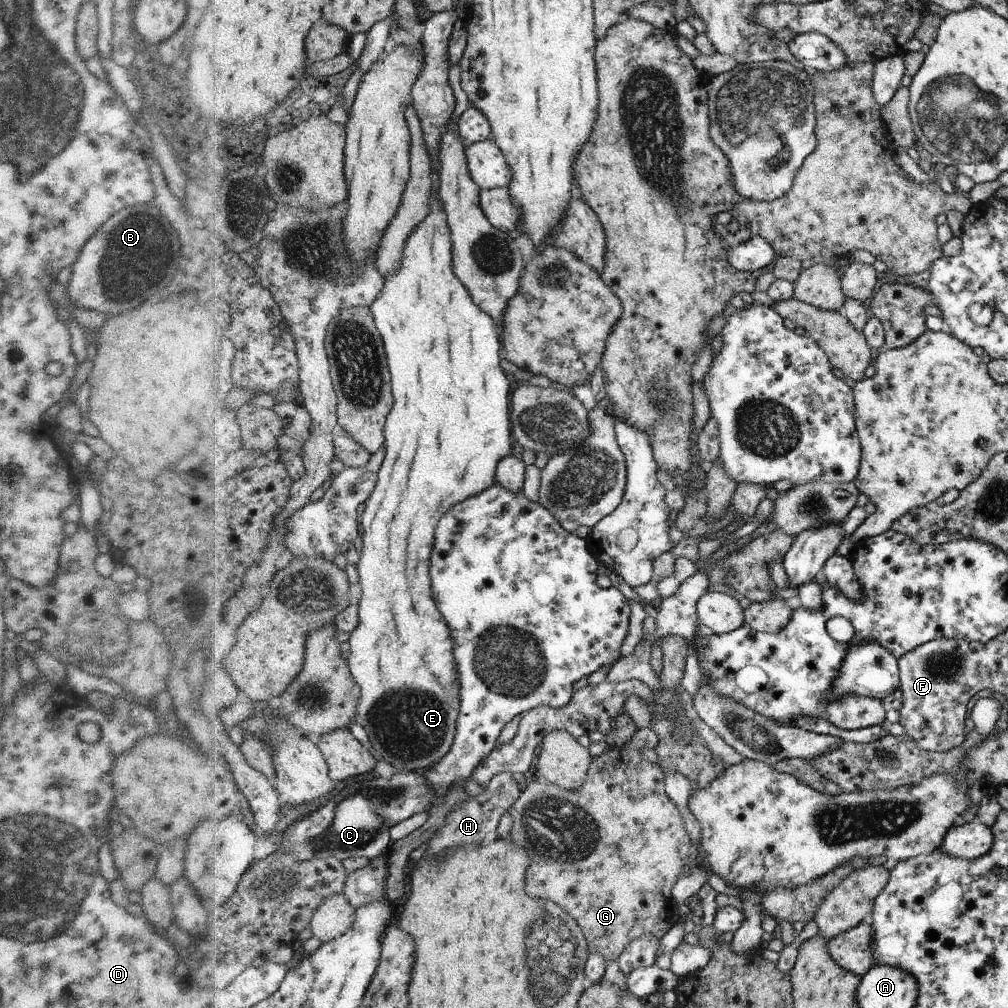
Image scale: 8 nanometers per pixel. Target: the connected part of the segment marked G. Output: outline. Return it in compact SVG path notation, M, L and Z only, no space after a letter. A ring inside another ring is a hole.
M612 747L607 753L594 757L589 768L589 776L586 777L585 784L579 789L566 790L557 784L548 783L543 779L534 780L521 792L521 796L517 798L517 802L513 808L509 809L512 820L514 820L514 813L524 813L523 822L526 828L524 836L532 844L532 872L536 872L536 874L530 874L530 880L526 879L528 894L531 897L548 899L555 902L571 917L574 917L587 940L589 954L601 954L608 963L612 960L616 961L631 940L640 938L645 934L653 934L661 939L670 930L672 920L676 918L674 916L676 914L674 908L670 910L673 897L673 894L670 894L670 890L673 890L673 886L680 880L682 868L686 864L689 864L688 860L690 860L690 846L692 846L692 842L686 831L686 827L684 827L684 819L682 819L678 808L664 791L665 774L666 770L658 763L644 759L640 750L627 749L626 747Z

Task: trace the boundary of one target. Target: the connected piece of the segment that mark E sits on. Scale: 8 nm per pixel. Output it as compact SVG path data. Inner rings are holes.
M440 192L433 194L433 211L432 214L416 229L416 232L410 237L408 246L403 260L402 270L397 275L387 278L387 283L383 294L370 307L375 314L378 322L378 328L382 330L386 338L386 348L390 354L390 366L394 372L394 394L396 394L396 406L390 413L385 431L388 434L388 454L383 462L379 472L377 489L373 497L367 502L362 511L362 526L364 535L364 548L362 556L358 563L360 572L360 585L364 590L364 596L361 598L361 622L358 628L351 634L350 644L351 652L349 653L352 672L356 677L363 690L359 713L356 718L366 727L370 733L373 748L378 758L387 760L394 765L399 771L417 771L426 772L437 765L452 749L457 739L458 717L460 714L459 692L461 691L457 654L455 653L455 636L451 629L450 623L442 614L439 602L435 597L433 589L433 578L431 575L432 554L434 554L434 544L436 544L436 530L440 526L440 520L444 514L454 510L458 502L465 501L467 498L479 495L483 490L489 489L496 483L497 466L503 458L512 455L512 434L510 434L511 412L508 406L508 396L510 396L510 382L500 366L500 344L498 340L498 330L494 326L492 316L482 312L475 302L472 302L472 295L465 283L458 278L455 271L455 242L453 239L453 230L449 223L449 214L445 209Z

